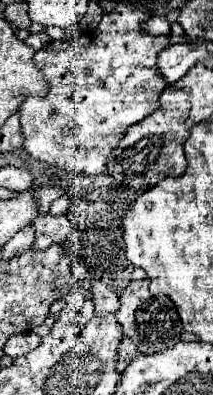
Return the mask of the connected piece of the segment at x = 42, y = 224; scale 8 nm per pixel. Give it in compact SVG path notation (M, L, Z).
M51 212L39 214L33 220L33 226L35 226L33 248L37 248L37 250L45 250L51 244L61 244L67 238L67 234L71 232L71 222L69 222L67 214L59 214L59 216L53 216Z

